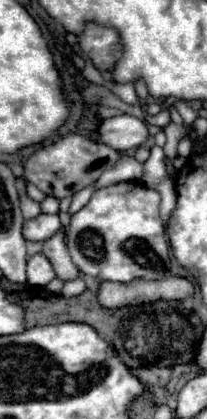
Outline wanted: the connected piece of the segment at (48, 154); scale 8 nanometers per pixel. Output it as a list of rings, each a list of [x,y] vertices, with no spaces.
[[[70,133],[52,145],[36,149],[24,163],[24,179],[28,183],[34,183],[40,191],[56,199],[72,197],[76,191],[96,181],[106,169],[106,165],[114,165],[116,159],[118,159],[118,153],[108,145],[90,141],[78,133]]]

